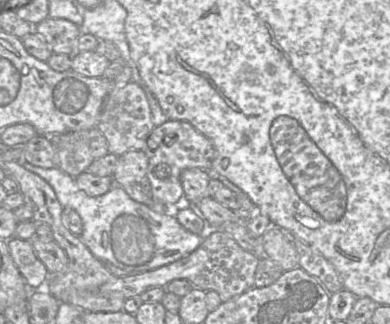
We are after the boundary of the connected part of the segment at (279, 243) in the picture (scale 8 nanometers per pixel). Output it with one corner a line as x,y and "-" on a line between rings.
271,225
262,235
266,257
278,263
284,271
299,267
299,254
293,238
278,226

